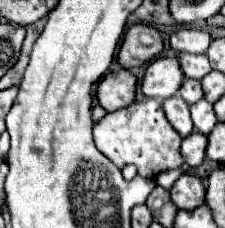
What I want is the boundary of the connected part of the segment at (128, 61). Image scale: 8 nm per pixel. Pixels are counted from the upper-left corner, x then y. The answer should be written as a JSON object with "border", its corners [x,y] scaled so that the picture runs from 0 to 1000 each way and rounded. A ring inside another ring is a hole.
{"border":[[[596,105],[551,149],[542,202],[524,219],[524,272],[542,298],[578,307],[684,263],[729,211],[720,149],[649,105]]]}

